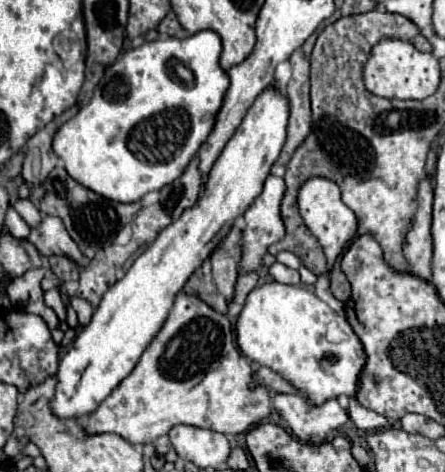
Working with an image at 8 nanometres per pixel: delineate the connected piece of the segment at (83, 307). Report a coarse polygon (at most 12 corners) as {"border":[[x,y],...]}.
{"border":[[79,297],[71,299],[79,323],[85,327],[91,321],[93,307]]}

